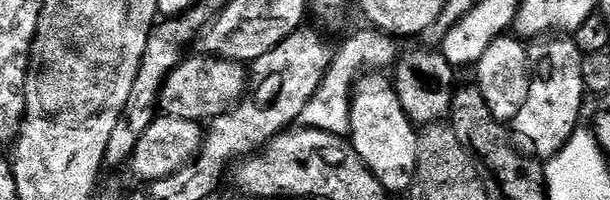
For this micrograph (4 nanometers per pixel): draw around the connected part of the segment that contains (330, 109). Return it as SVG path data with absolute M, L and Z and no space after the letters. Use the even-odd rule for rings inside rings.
M364 26L364 29L352 35L340 48L337 47L333 55L332 64L323 78L322 86L318 88L310 102L306 104L306 108L301 112L299 123L303 127L322 129L336 135L349 135L352 129L352 97L355 91L355 83L359 74L368 64L373 64L373 69L384 70L384 67L391 67L400 56L399 44L389 33L384 33L374 26Z

